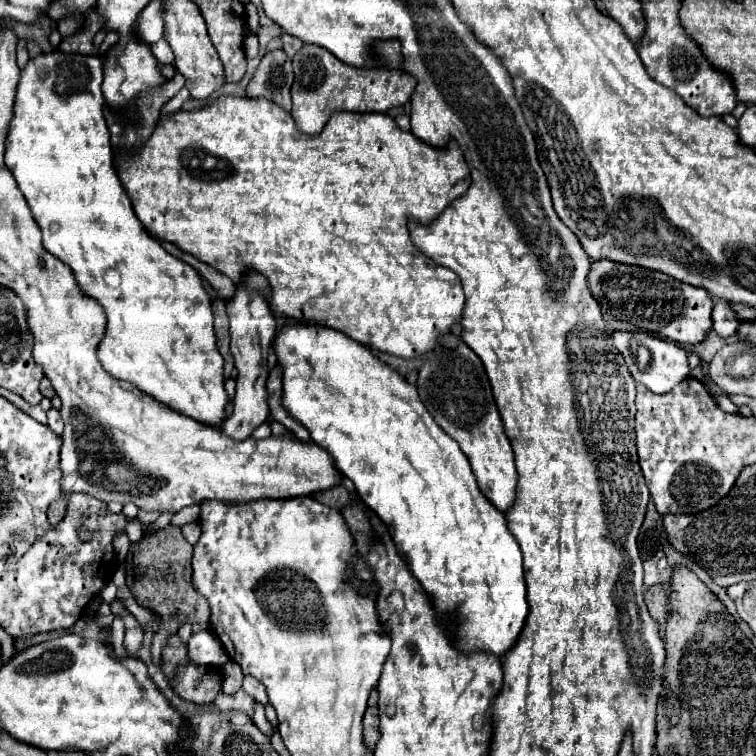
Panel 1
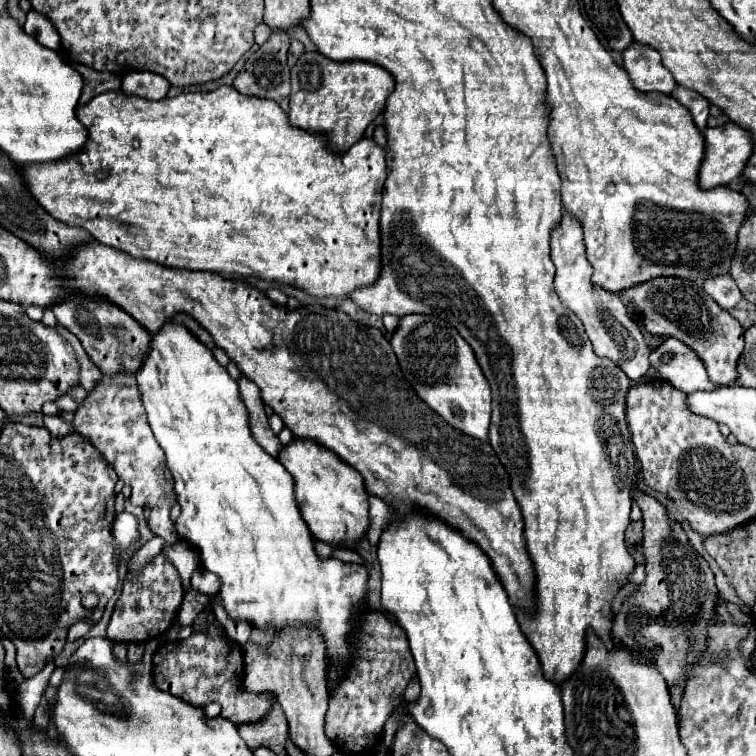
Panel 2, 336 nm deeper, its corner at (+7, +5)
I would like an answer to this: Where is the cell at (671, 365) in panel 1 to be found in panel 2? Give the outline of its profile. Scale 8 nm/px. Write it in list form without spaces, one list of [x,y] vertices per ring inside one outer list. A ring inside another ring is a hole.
[[[677,339],[663,341],[661,347],[651,351],[649,361],[651,367],[661,373],[663,381],[671,383],[683,393],[693,393],[697,389],[715,389],[697,353]]]

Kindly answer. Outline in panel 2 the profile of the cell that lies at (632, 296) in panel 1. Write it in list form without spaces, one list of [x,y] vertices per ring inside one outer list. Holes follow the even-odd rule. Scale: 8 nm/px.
[[[657,277],[649,283],[641,283],[623,291],[621,297],[641,311],[643,327],[651,335],[675,337],[689,345],[705,363],[711,383],[735,385],[737,383],[737,359],[745,345],[743,327],[735,317],[721,309],[697,283],[681,277]]]

